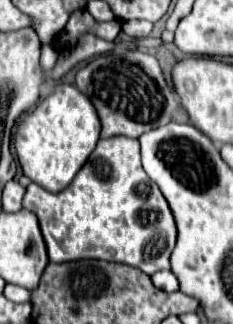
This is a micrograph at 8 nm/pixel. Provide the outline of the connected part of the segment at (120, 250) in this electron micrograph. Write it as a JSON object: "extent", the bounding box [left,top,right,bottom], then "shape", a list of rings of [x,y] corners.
{"extent":[23,139,177,275],"shape":[[[99,139],[89,161],[65,191],[51,193],[31,183],[23,207],[39,217],[49,261],[53,263],[105,259],[139,267],[147,275],[171,267],[169,255],[177,237],[175,221],[159,187],[143,171],[137,139]]]}

